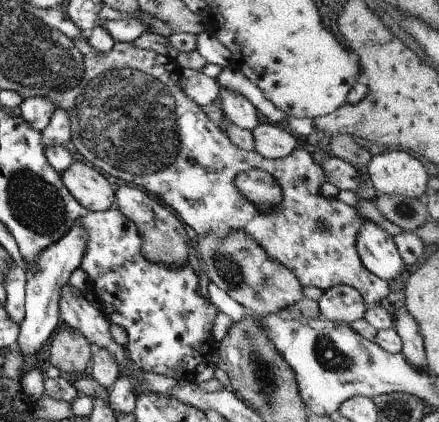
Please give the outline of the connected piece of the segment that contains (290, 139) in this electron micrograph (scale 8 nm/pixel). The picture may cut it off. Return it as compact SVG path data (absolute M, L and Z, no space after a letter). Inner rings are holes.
M259 123L251 130L253 150L266 159L285 158L297 146L296 137L284 126Z

